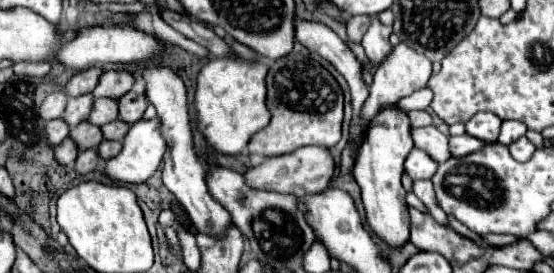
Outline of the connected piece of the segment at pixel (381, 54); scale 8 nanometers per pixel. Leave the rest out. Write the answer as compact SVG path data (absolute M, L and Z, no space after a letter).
M374 16L368 32L362 38L362 46L366 50L366 56L376 68L382 66L382 58L386 58L386 54L390 54L390 50L392 50L392 44L388 40L390 34L392 34L392 26L382 26L378 22L378 18Z

